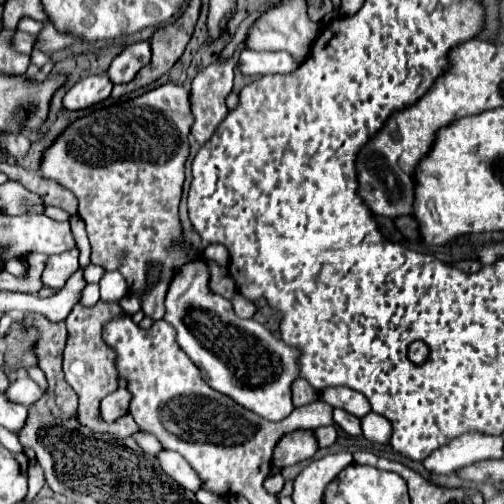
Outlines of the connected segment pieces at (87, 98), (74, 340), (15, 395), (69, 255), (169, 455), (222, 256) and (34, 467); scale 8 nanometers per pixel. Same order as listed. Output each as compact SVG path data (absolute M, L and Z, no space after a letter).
M89 76L81 82L77 82L63 98L63 106L67 110L83 110L97 102L103 102L111 94L111 80L107 76Z
M99 300L91 308L83 306L81 302L75 304L69 318L65 320L67 330L69 330L69 340L67 340L64 349L63 370L65 379L73 386L73 390L79 394L79 414L77 414L77 418L81 420L81 424L85 424L85 426L89 426L91 430L97 430L97 432L107 432L107 434L125 438L125 436L131 436L139 430L131 414L121 416L121 420L115 420L113 424L107 424L99 414L101 400L109 392L117 390L117 380L119 380L119 372L115 368L115 352L111 348L107 348L107 344L103 340L103 326L109 320L113 320L121 314L125 314L125 310L119 306L119 302Z
M19 376L9 388L7 388L7 398L11 400L11 402L19 402L19 404L23 404L23 406L29 406L29 404L33 404L33 402L37 402L39 400L39 396L43 394L43 390L39 388L39 384L37 382L33 382L29 376Z
M73 248L69 252L61 252L61 254L53 254L47 258L45 262L45 270L43 270L43 284L51 286L55 290L63 288L67 278L77 270L79 262L79 250Z
M165 450L157 458L161 460L161 468L165 472L169 472L169 476L173 480L177 480L183 488L189 488L191 492L201 490L201 478L197 478L195 470L189 466L189 462L181 454Z
M211 244L211 246L207 246L203 252L205 252L205 256L207 256L207 258L215 260L219 266L227 266L229 252L227 252L227 248L225 248L225 246L221 246L221 244Z
M35 462L29 466L29 494L27 494L27 502L31 502L39 490L43 488L43 482L45 482L45 476L43 476L43 468Z

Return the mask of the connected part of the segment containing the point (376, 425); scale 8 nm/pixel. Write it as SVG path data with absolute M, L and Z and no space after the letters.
M371 411L361 419L362 433L371 442L385 444L391 436L391 422L387 418Z

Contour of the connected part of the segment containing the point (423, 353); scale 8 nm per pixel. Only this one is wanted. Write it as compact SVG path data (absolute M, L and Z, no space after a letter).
M417 340L417 342L413 342L413 344L409 346L409 360L411 360L413 364L423 364L423 362L427 360L427 356L429 356L427 344L421 344L421 342Z

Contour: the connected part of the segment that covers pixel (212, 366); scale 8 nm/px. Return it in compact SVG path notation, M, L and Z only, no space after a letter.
M191 262L181 268L175 276L167 298L165 298L165 320L177 328L177 344L187 352L187 356L197 364L203 372L205 382L221 394L227 394L237 404L257 412L265 420L283 420L287 418L295 406L291 400L291 386L299 378L299 356L301 352L281 338L277 338L271 330L255 320L243 320L233 312L233 304L217 294L213 294L207 286L207 266L203 262Z

